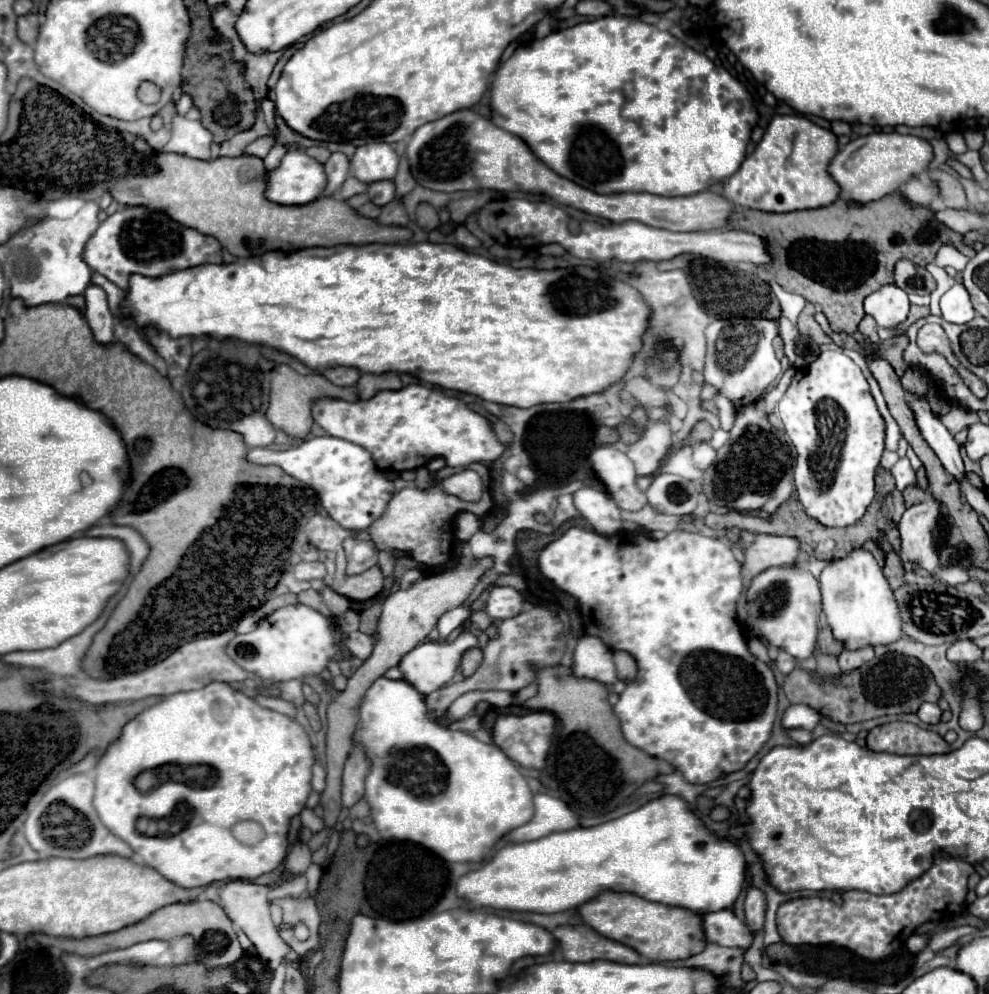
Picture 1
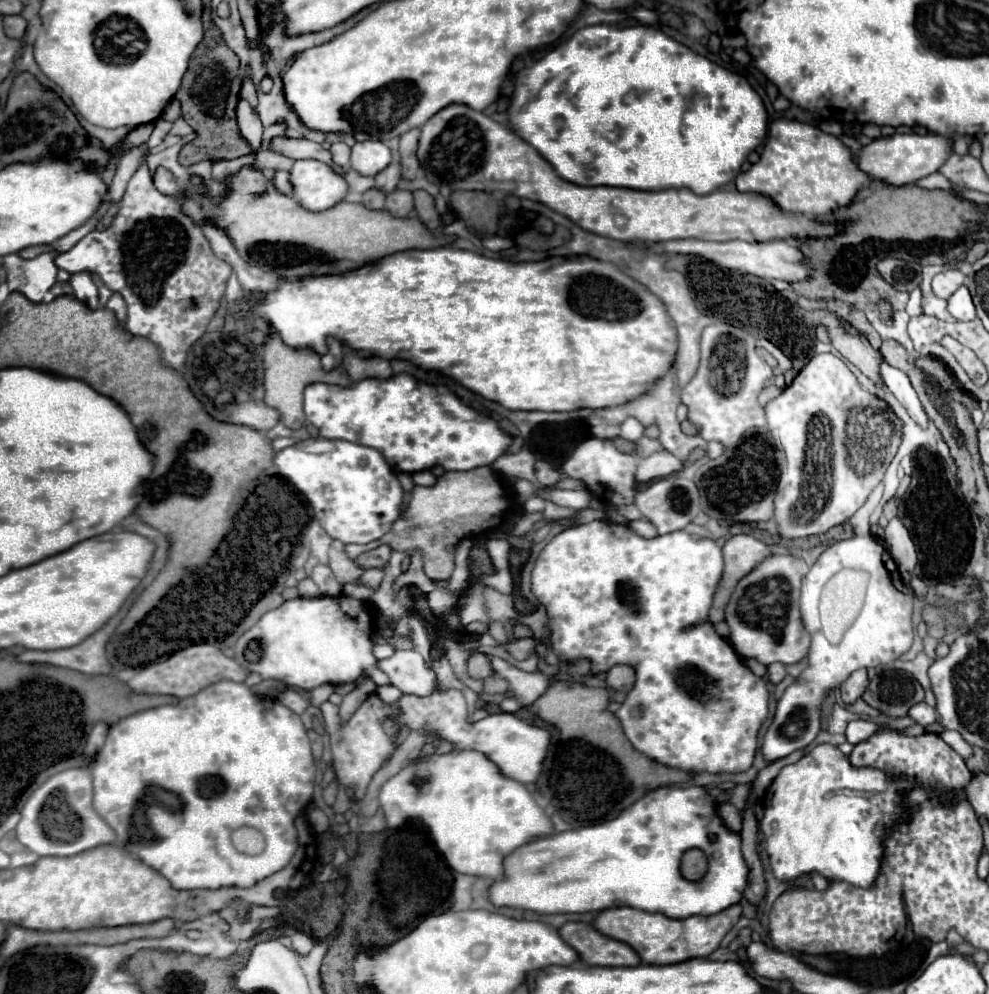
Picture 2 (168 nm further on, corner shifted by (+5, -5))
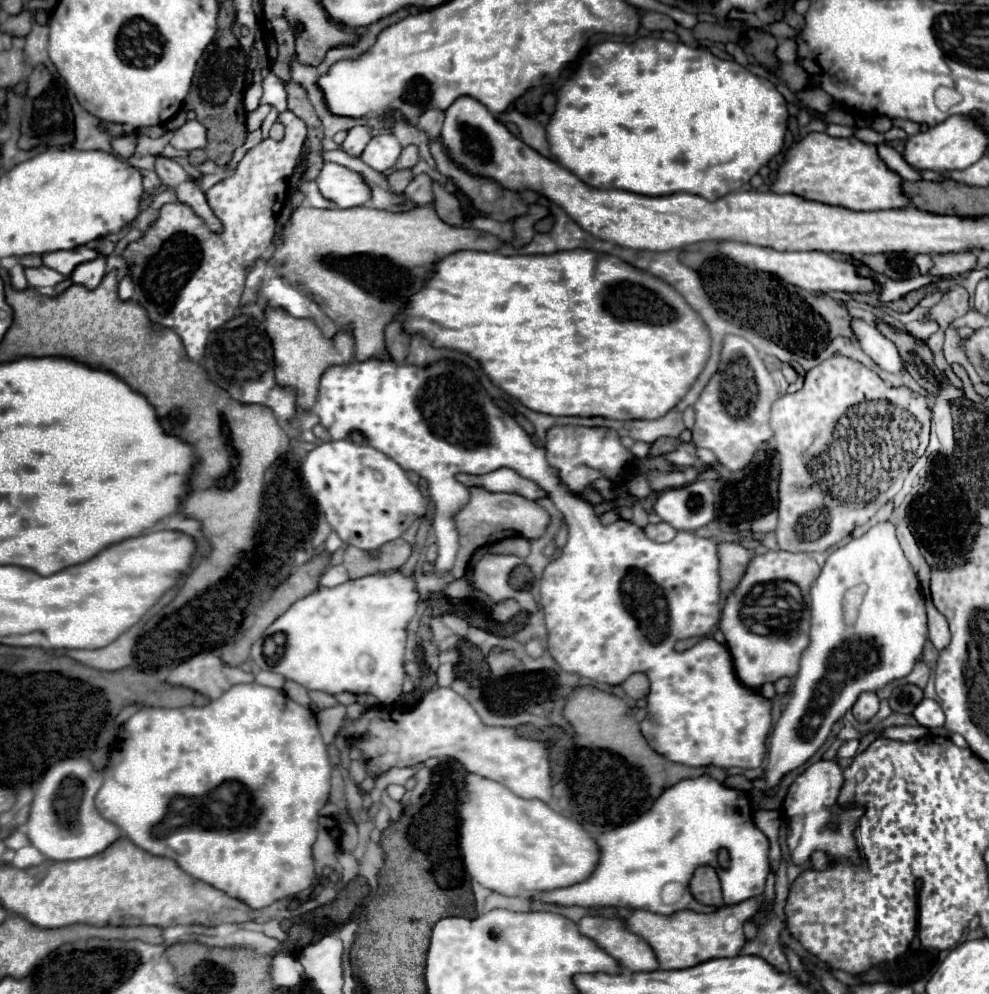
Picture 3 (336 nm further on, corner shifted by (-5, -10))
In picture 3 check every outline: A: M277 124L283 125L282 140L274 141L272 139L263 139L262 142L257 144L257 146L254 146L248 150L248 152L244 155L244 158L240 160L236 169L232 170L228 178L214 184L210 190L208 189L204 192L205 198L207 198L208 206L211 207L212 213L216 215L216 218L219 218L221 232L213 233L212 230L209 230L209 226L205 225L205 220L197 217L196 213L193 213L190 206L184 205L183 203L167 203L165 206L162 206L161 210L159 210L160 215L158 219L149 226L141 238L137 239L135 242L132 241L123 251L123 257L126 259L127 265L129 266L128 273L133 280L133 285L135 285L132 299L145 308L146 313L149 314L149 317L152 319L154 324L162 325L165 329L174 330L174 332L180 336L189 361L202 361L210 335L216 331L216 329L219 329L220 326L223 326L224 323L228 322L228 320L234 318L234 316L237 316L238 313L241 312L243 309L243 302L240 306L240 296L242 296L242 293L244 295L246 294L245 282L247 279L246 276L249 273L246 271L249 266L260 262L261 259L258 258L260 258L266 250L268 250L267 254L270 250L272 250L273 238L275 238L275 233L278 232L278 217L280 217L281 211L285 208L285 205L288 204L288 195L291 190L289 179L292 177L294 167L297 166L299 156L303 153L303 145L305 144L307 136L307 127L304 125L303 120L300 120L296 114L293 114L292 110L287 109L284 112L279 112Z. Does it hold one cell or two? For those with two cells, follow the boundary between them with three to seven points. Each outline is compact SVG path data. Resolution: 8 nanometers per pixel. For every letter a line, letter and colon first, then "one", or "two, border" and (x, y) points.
A: one

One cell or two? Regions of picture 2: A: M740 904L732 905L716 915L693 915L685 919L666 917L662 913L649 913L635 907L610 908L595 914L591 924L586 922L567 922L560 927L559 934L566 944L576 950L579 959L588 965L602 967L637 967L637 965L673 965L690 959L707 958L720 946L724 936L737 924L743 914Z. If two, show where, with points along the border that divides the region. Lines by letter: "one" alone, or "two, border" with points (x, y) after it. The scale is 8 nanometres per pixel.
A: two, border (592, 923), (605, 936), (625, 942), (642, 962)

